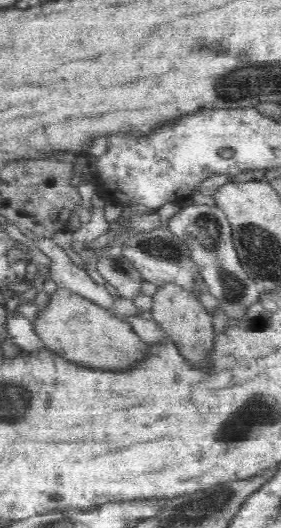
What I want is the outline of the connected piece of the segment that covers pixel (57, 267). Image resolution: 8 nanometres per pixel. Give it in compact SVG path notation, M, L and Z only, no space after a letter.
M40 239L37 249L52 259L50 278L59 288L106 309L114 308L115 294L108 285L98 284L86 270L74 264L64 249L53 239Z

